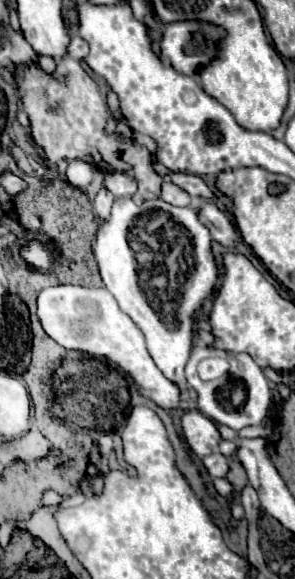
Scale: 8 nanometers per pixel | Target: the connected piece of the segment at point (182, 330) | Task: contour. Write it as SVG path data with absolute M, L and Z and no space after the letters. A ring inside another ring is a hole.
M118 198L110 220L100 222L94 244L104 286L116 298L120 310L138 324L154 364L170 382L178 384L182 400L190 398L184 366L192 350L192 314L202 300L214 294L220 278L210 240L210 232L200 224L194 206L176 208L164 200L150 200L138 206L132 198Z

